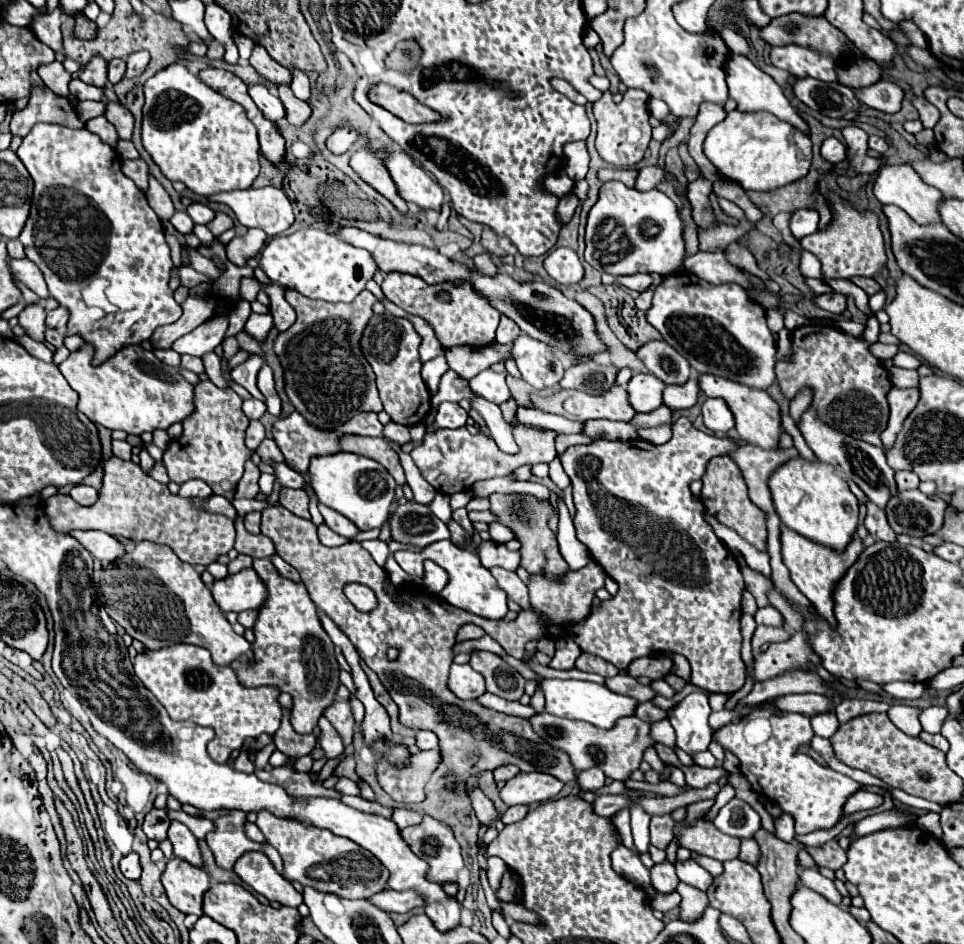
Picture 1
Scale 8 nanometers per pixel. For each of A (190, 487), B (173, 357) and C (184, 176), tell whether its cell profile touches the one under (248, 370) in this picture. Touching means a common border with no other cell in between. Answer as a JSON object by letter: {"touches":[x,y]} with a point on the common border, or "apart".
{"A":"apart","B":"apart","C":"apart"}

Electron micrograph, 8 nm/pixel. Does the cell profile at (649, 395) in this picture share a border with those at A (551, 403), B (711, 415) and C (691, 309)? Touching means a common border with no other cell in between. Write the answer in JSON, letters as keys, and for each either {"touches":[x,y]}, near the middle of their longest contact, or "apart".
{"A":{"touches":[627,401]},"B":"apart","C":"apart"}

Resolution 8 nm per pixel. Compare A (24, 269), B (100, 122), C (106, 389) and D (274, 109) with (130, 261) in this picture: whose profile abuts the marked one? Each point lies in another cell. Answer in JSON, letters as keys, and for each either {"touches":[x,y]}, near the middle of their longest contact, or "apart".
{"A":{"touches":[41,273]},"B":{"touches":[100,138]},"C":{"touches":[110,357]},"D":"apart"}

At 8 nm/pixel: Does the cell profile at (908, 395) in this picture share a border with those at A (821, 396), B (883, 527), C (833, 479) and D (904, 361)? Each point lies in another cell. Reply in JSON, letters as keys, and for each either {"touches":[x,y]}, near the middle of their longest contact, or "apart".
{"A":{"touches":[888,417]},"B":"apart","C":"apart","D":"apart"}

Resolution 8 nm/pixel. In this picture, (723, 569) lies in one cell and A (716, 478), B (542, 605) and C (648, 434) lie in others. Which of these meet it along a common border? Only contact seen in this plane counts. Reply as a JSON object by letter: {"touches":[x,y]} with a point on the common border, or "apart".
{"A":{"touches":[709,460]},"B":{"touches":[600,566]},"C":{"touches":[654,443]}}

